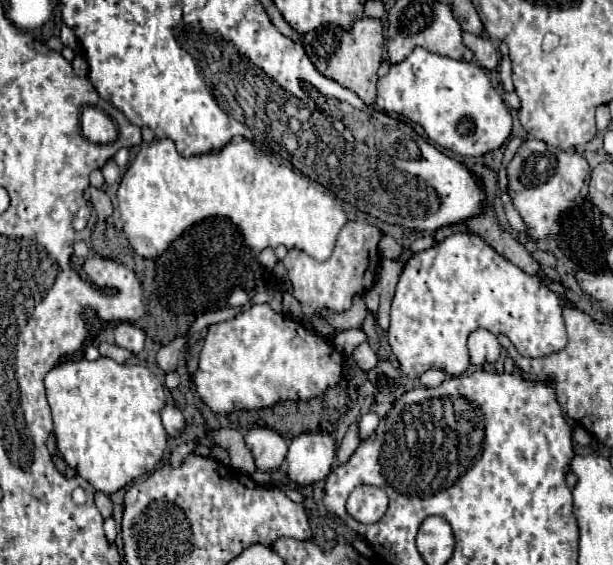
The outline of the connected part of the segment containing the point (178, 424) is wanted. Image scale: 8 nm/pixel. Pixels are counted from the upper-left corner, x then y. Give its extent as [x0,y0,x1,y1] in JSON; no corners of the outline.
[161,405,185,437]

